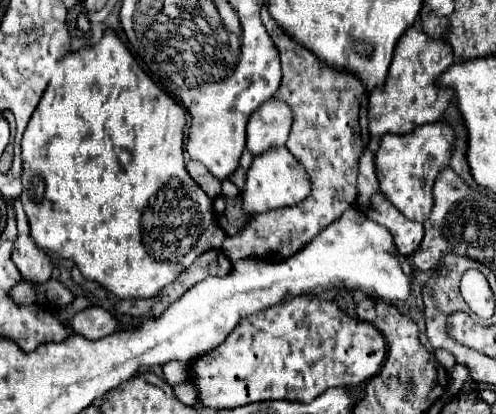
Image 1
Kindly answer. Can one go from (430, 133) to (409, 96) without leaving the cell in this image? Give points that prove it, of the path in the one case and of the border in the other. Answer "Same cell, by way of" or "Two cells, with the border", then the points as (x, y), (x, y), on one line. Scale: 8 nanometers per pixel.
Two cells, with the border (381, 139), (388, 133), (408, 134), (419, 126), (432, 124), (442, 119)

